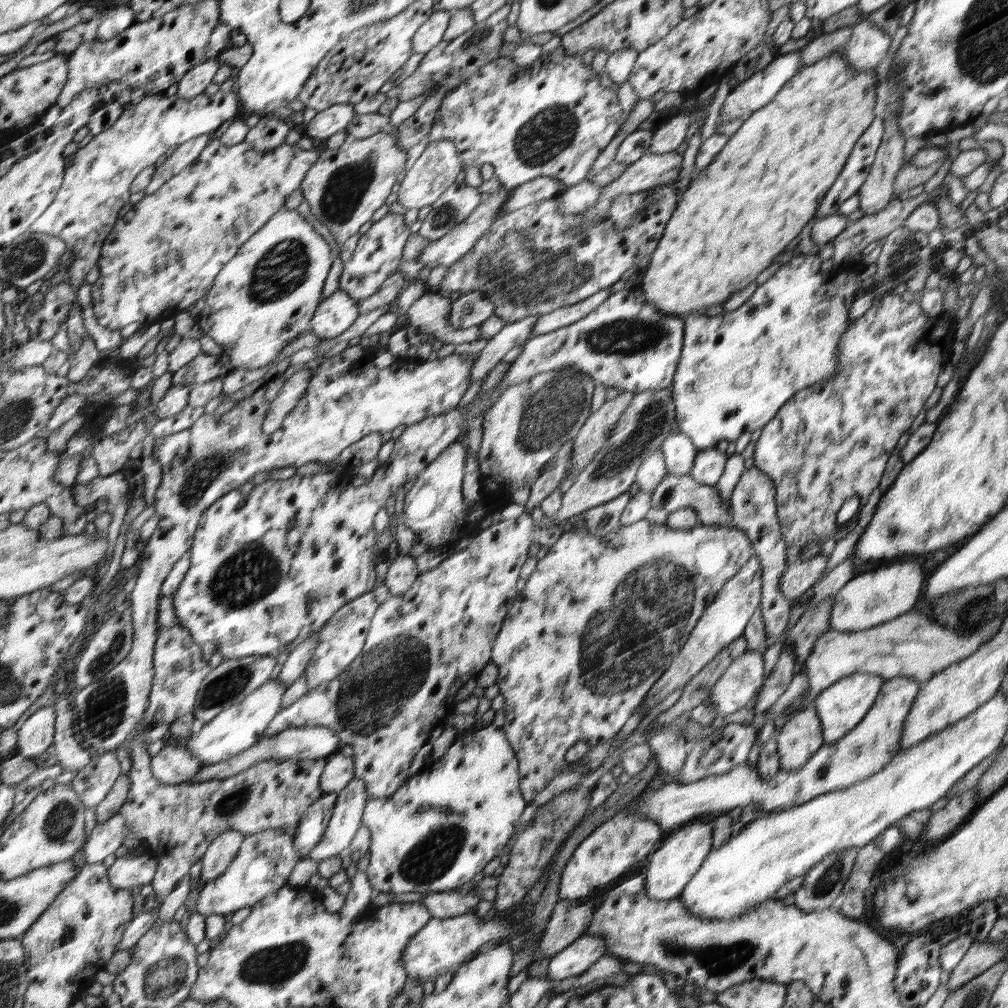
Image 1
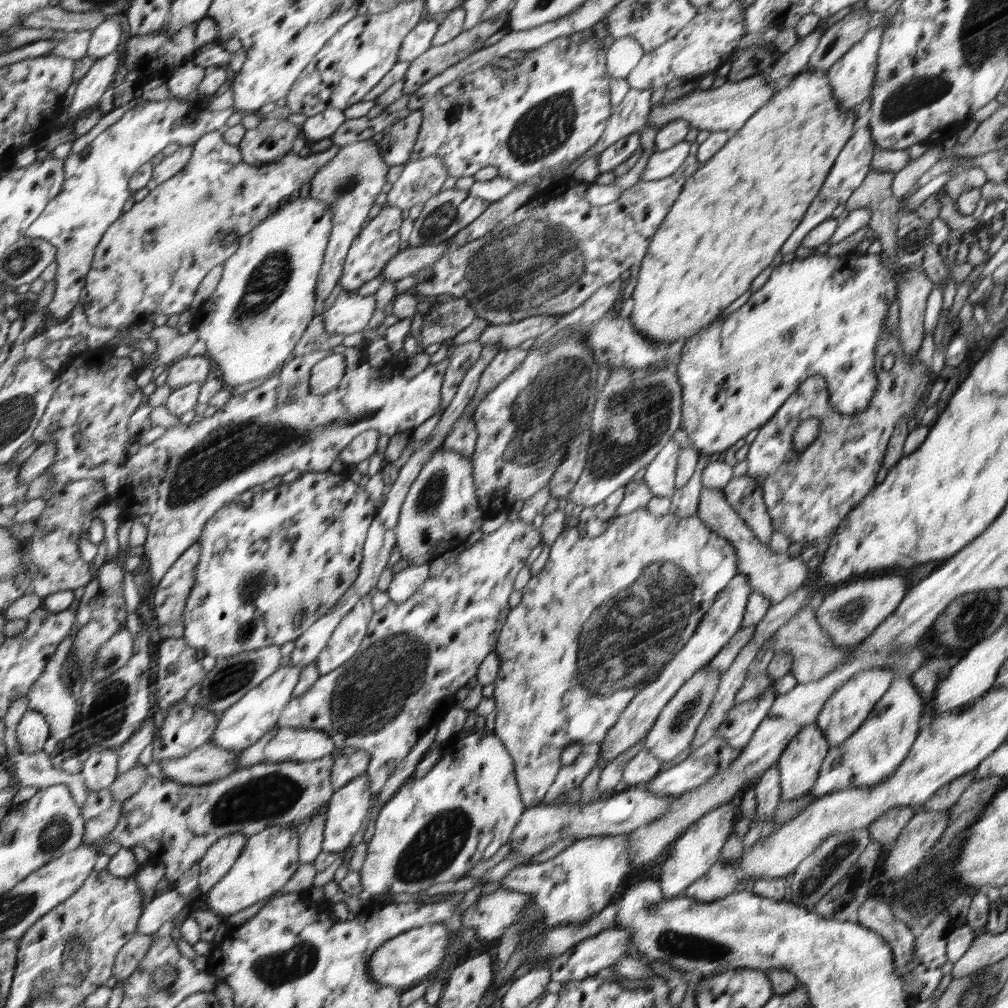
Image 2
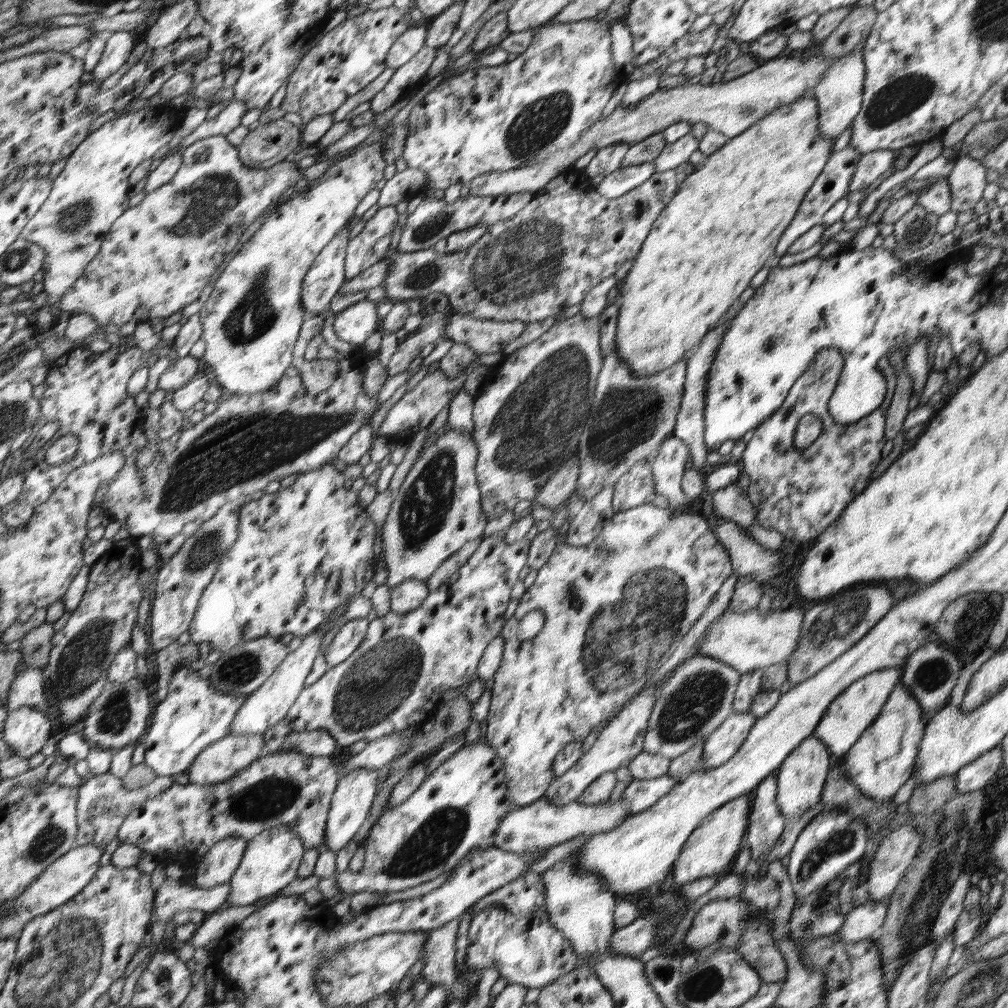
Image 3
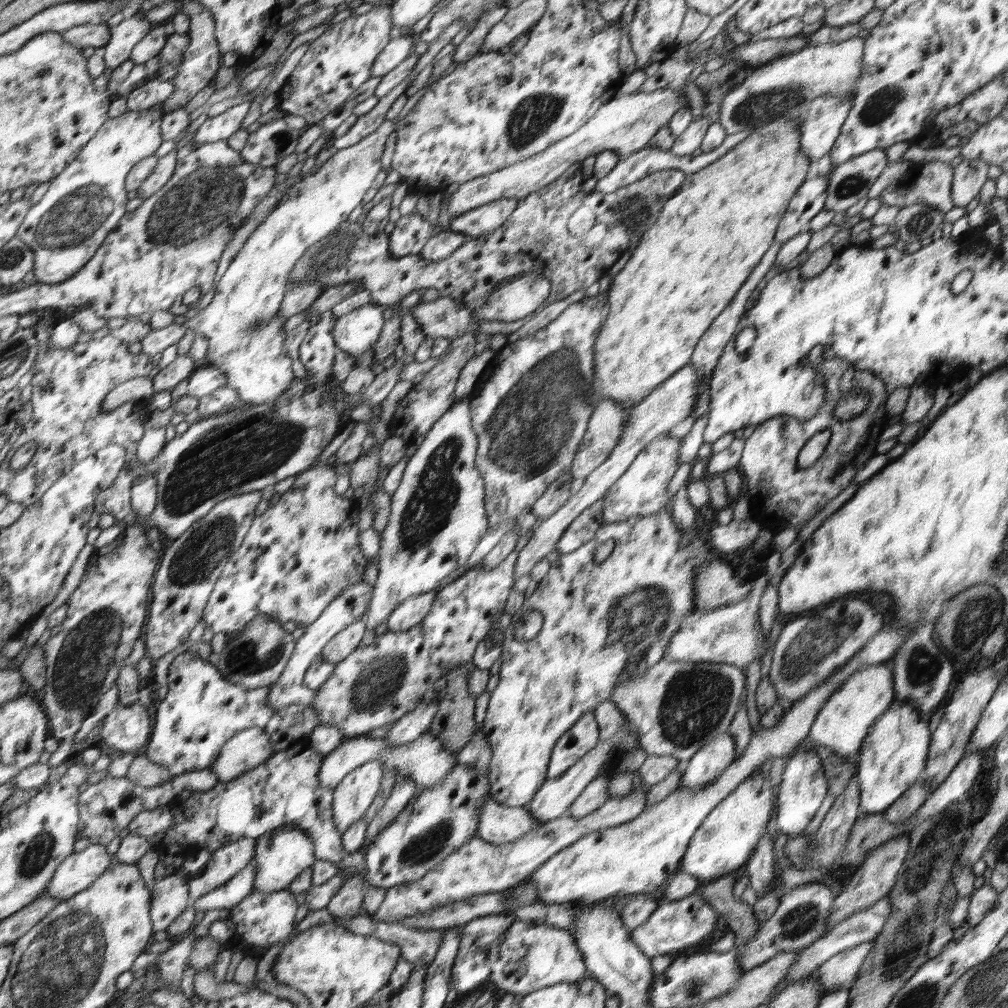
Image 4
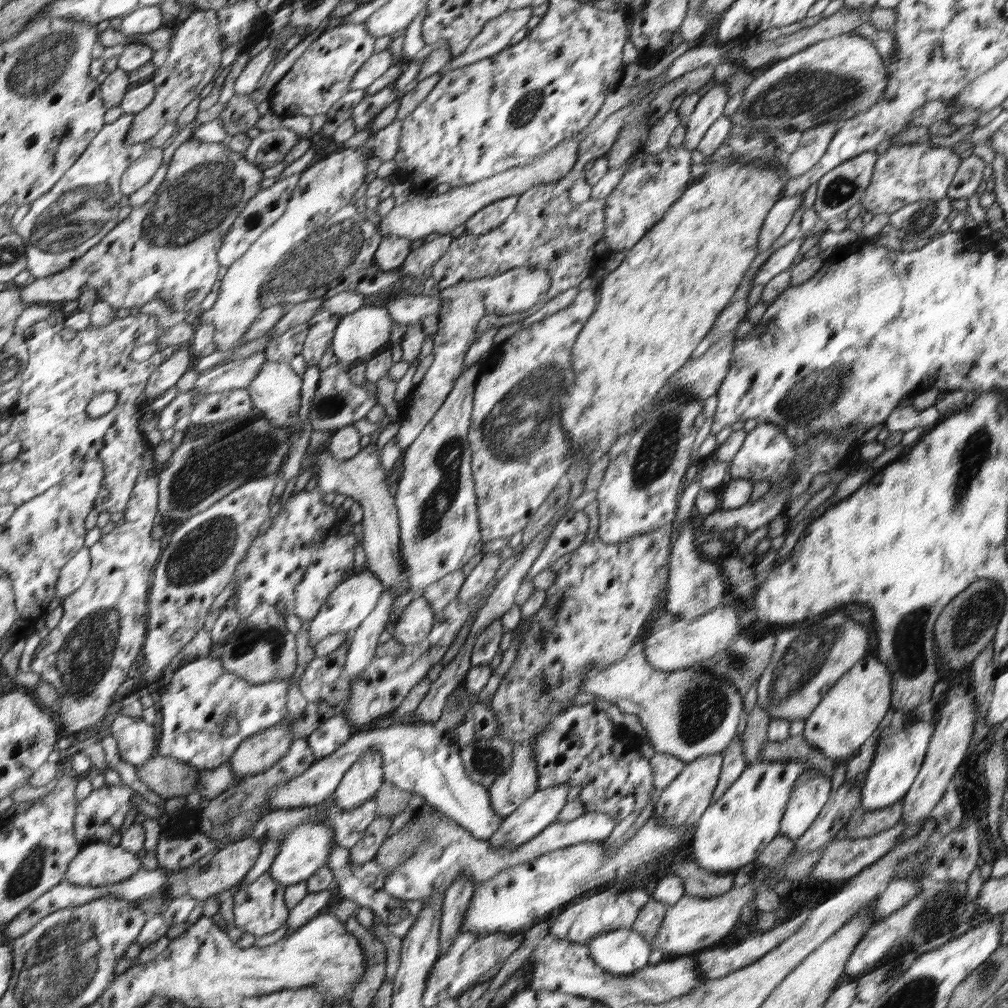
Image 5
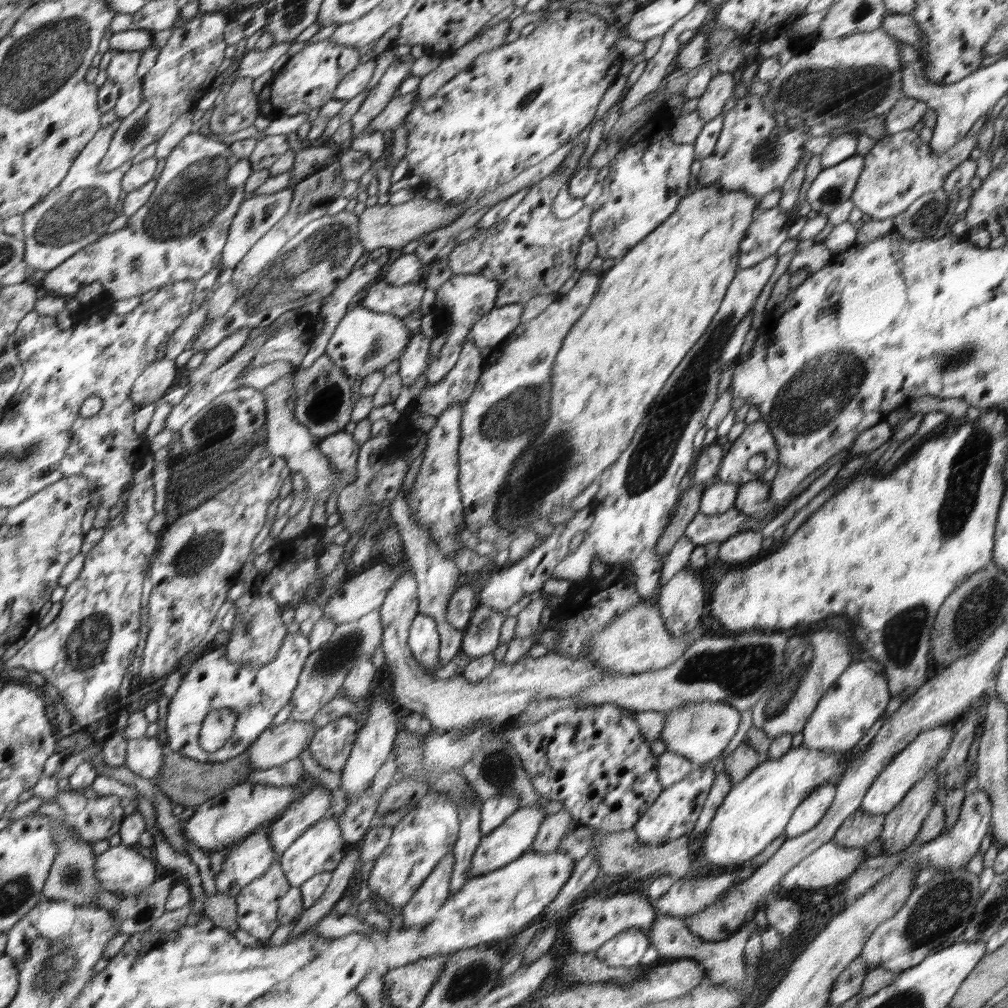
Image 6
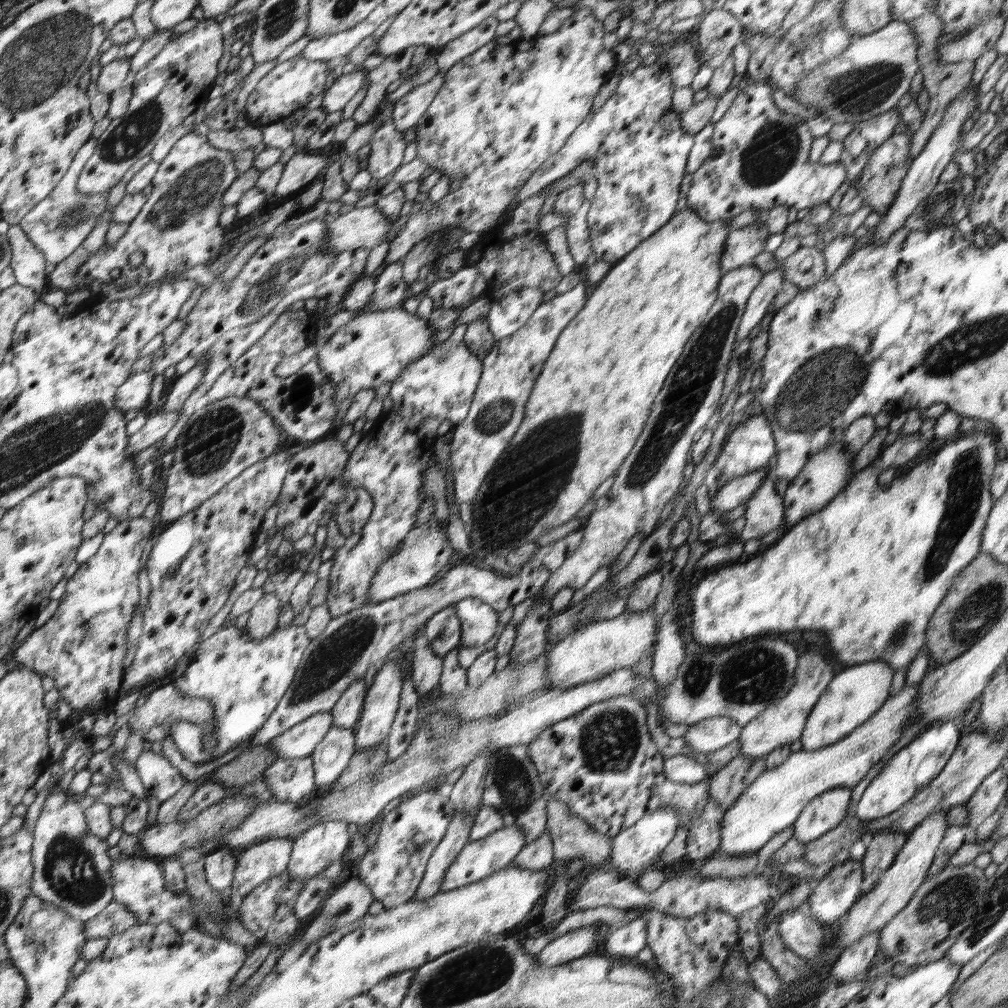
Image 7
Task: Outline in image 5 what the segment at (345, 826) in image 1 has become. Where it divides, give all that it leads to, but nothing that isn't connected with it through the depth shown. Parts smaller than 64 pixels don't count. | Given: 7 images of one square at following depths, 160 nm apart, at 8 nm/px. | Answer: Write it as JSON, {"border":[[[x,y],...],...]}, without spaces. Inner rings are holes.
{"border":[[[366,751],[354,761],[332,796],[338,808],[352,810],[374,797],[383,782],[383,756],[378,751]]]}

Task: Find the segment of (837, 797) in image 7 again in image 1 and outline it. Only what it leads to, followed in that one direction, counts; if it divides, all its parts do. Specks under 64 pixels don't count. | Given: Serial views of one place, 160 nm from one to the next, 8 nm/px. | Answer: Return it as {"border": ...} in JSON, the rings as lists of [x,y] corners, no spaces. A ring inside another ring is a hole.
{"border":[[[808,703],[786,720],[777,734],[779,769],[800,771],[823,745],[823,732],[816,708]]]}

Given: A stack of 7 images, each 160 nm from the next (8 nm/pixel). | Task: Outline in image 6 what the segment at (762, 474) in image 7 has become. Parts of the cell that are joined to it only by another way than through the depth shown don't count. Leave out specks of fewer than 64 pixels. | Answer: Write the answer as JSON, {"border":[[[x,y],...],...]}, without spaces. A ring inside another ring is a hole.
{"border":[[[713,481],[705,487],[699,504],[699,513],[716,515],[733,511],[741,484]]]}

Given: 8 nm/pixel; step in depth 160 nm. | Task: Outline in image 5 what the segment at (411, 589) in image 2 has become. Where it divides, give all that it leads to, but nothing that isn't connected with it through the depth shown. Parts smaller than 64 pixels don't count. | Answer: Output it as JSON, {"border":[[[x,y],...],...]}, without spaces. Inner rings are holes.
{"border":[[[424,597],[414,598],[392,629],[392,638],[404,645],[418,645],[428,637],[436,613]]]}

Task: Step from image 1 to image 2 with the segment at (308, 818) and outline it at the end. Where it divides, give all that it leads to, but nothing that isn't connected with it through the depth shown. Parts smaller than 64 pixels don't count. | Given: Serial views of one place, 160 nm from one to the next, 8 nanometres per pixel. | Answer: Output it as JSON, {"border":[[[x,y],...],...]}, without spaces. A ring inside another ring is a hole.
{"border":[[[322,806],[317,810],[317,814],[314,814],[310,822],[306,822],[302,825],[302,836],[300,836],[300,846],[298,846],[298,852],[300,852],[300,862],[314,862],[316,857],[322,852],[321,844],[323,841],[323,832],[326,820],[326,808]]]}

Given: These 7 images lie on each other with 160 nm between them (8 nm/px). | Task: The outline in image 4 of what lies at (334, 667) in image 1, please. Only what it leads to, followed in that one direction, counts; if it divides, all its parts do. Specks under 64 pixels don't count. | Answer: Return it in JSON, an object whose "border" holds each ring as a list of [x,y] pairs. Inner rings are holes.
{"border":[[[365,614],[358,622],[351,624],[350,627],[344,628],[340,634],[335,635],[333,639],[325,645],[324,651],[321,653],[321,660],[329,661],[337,665],[338,662],[347,658],[362,641],[366,629],[367,614]]]}

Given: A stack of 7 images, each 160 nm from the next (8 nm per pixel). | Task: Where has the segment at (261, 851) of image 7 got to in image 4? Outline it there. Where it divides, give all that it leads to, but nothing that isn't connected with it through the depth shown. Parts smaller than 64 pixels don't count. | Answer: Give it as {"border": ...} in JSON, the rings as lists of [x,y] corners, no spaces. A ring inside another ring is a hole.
{"border":[[[243,838],[212,854],[208,865],[189,882],[193,901],[225,886],[255,856],[257,839]]]}

